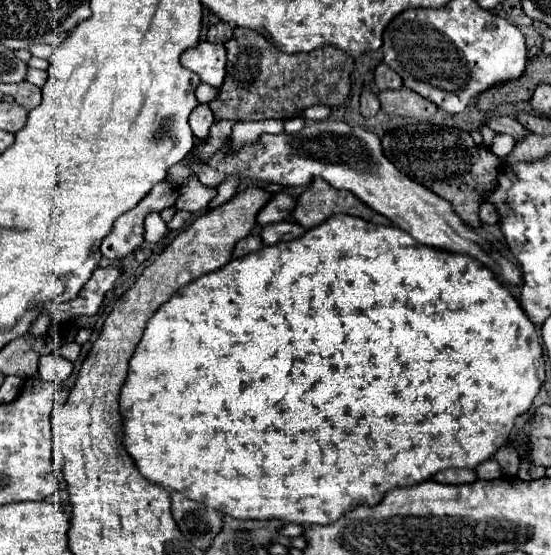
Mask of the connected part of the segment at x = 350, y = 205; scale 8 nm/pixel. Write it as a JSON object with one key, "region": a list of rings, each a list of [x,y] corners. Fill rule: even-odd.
{"region":[[[316,177],[310,183],[310,187],[298,197],[298,203],[294,209],[294,219],[304,229],[310,229],[336,213],[362,217],[362,219],[376,223],[376,225],[392,225],[390,219],[386,219],[380,213],[374,213],[366,203],[362,203],[350,191],[334,189],[332,185],[328,185],[320,177]]]}

